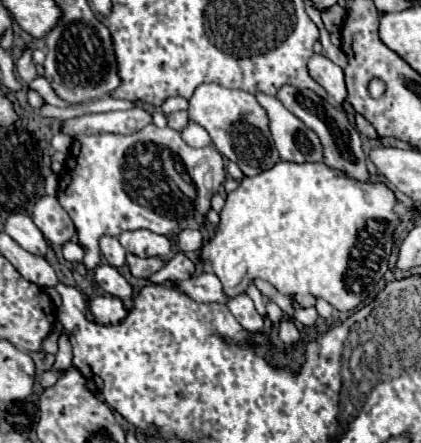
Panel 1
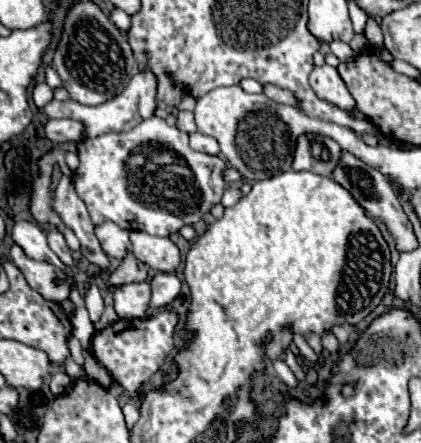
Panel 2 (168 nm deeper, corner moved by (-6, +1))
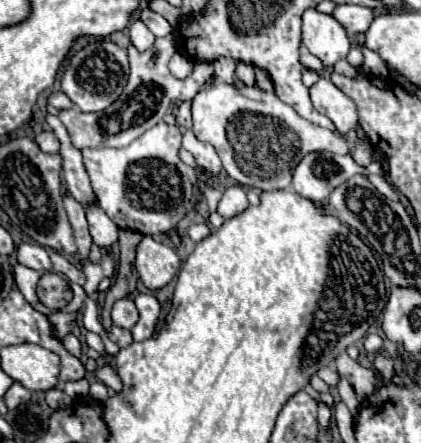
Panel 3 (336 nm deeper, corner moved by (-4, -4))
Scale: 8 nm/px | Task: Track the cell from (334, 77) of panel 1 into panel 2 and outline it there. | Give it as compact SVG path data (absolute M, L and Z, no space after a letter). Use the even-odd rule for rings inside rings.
M323 64L323 66L315 66L311 76L309 76L309 84L315 90L315 94L323 100L331 100L335 106L351 112L355 108L355 100L349 94L345 82L341 80L337 68Z

